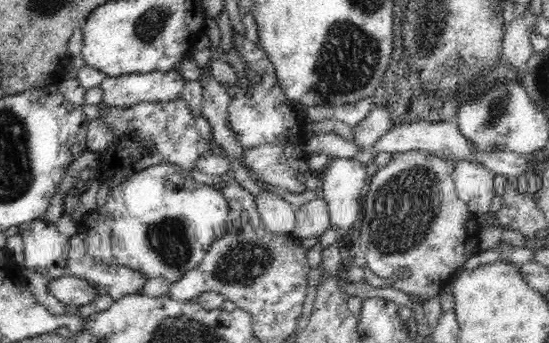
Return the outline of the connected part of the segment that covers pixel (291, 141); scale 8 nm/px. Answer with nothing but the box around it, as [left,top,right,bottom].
[219,31,312,184]

